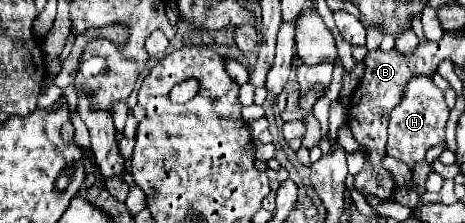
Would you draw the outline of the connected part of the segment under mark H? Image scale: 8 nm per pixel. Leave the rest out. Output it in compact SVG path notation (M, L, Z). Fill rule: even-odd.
M419 74L409 78L403 90L401 102L391 110L389 114L389 142L387 142L387 154L395 160L407 164L411 170L415 170L417 164L425 160L425 152L433 146L439 146L445 142L445 124L449 120L449 106L445 104L443 90L439 90L431 76Z

